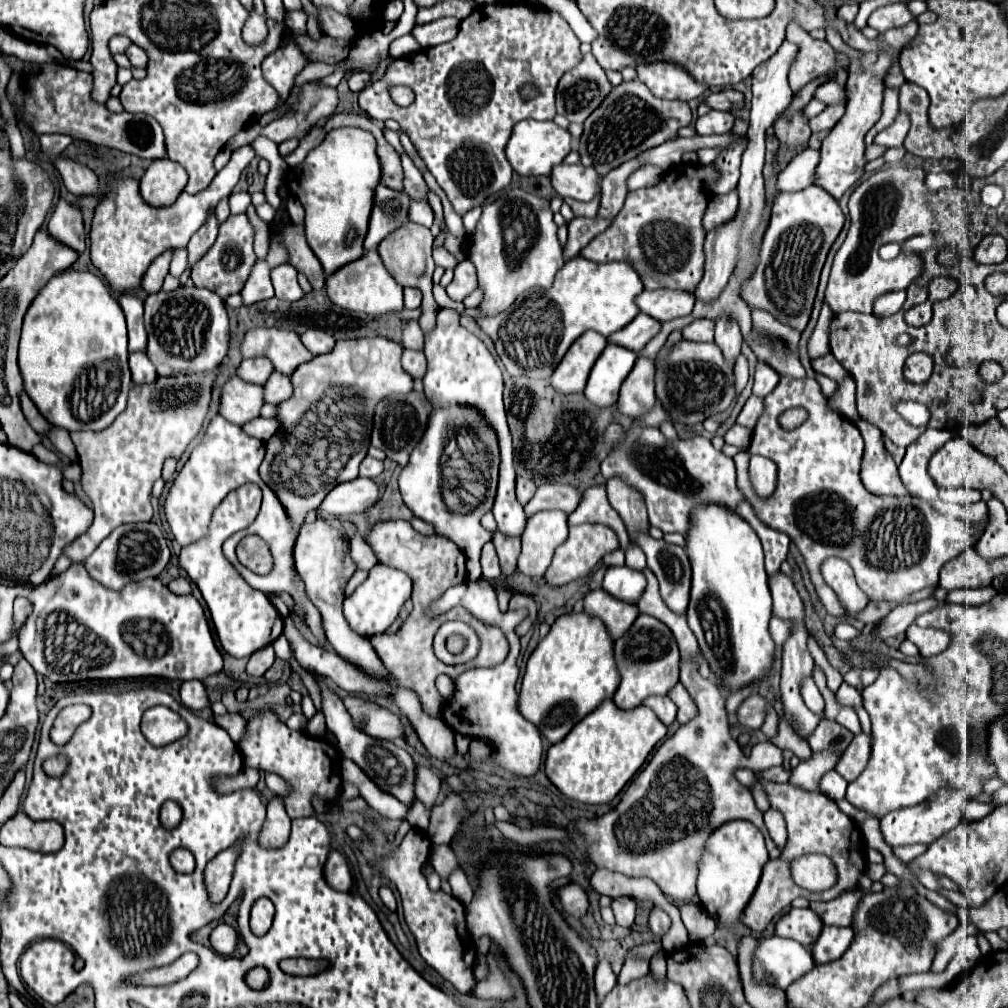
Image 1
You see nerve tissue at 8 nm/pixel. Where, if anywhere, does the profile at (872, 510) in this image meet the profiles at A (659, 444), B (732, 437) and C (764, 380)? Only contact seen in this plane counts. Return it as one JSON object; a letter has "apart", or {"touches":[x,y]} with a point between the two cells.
{"A":{"touches":[748,501]},"B":{"touches":[739,448]},"C":{"touches":[774,388]}}

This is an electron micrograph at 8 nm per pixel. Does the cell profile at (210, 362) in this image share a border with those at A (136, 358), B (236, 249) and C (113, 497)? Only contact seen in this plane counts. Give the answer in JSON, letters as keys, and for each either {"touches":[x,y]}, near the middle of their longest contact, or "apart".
{"A":{"touches":[152,362]},"B":{"touches":[209,289]},"C":{"touches":[188,373]}}

